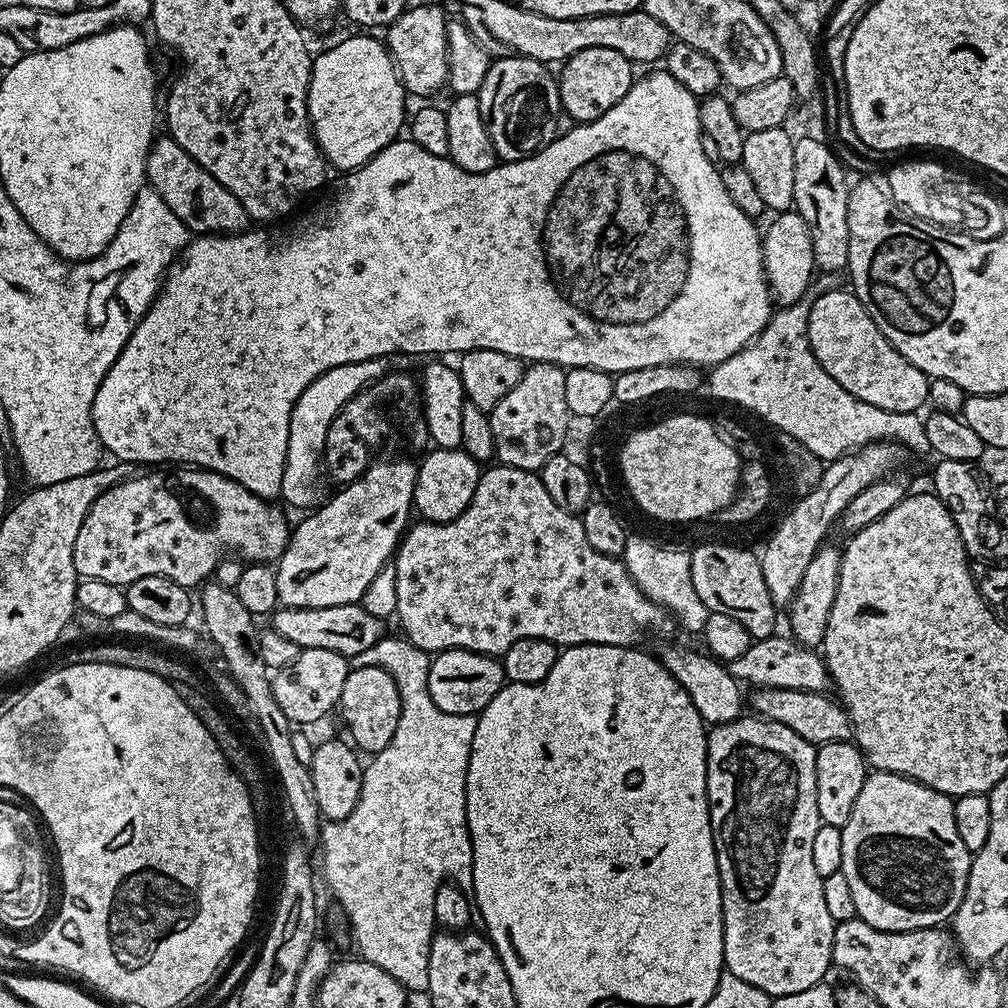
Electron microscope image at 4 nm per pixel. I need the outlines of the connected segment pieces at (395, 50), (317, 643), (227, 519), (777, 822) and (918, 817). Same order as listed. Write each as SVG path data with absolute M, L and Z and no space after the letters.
M439 3L420 4L417 8L405 7L394 23L383 33L388 52L404 83L405 93L412 96L432 96L448 82L448 59L446 58L446 26L449 17Z
M359 602L342 606L322 606L321 608L285 608L279 607L270 618L271 627L290 638L300 649L332 650L344 657L362 654L362 650L370 650L374 642L384 639L386 635L385 621L369 614Z
M180 466L175 470L148 470L145 472L148 472L145 476L137 474L131 480L115 484L110 490L106 490L106 494L97 498L94 506L90 506L90 510L86 514L86 522L82 522L82 530L78 530L78 542L74 542L74 566L83 579L98 578L102 582L126 586L130 582L138 582L138 578L161 576L170 578L182 585L183 588L192 590L203 585L215 573L218 562L229 554L235 554L245 562L276 562L286 550L290 539L290 523L288 524L287 518L284 517L283 510L285 511L285 509L279 503L263 500L258 494L246 490L246 486L242 486L222 474L201 470L195 466Z
M747 718L732 720L728 724L717 724L707 729L708 733L708 753L706 754L706 790L708 791L708 809L710 810L710 826L714 834L714 850L718 858L718 870L720 871L720 889L722 890L722 922L724 923L724 966L730 973L734 974L734 978L742 978L742 982L750 982L750 986L758 986L758 990L766 990L766 994L773 998L777 996L785 996L786 994L798 994L802 990L810 990L810 986L821 983L825 979L824 976L828 972L828 968L833 967L832 947L834 946L834 930L837 921L830 918L830 910L826 910L826 897L822 894L822 882L824 877L818 874L818 870L814 867L813 843L814 834L818 834L822 823L818 814L818 806L816 805L816 749L817 745L806 742L798 734L794 734L794 730L790 730L790 726L782 726L782 722L774 722L763 718L753 719L753 724Z
M893 772L865 775L858 802L842 834L842 866L859 919L883 932L905 932L947 925L966 894L973 853L966 850L954 822L953 797Z

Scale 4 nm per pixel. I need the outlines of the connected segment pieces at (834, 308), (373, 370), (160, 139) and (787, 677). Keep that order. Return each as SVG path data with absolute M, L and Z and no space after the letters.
M824 292L813 299L808 341L822 370L826 370L846 394L854 394L856 400L870 402L870 406L878 406L878 410L915 413L927 402L930 377L885 338L855 292Z
M383 359L367 360L366 362L350 362L346 366L334 366L334 370L326 370L306 390L302 390L302 398L294 406L290 414L290 442L286 446L286 464L282 474L280 496L285 505L293 504L296 508L312 510L321 503L320 476L322 480L322 457L326 430L330 430L330 422L368 384L384 377L386 365Z
M160 134L153 139L146 170L147 183L162 194L164 204L182 218L189 233L239 234L249 227L250 217L242 202L238 202L238 198L234 198L234 194L230 194L230 190L226 190L210 170L198 166L198 162L194 162L194 158L190 158L190 154L186 154L186 150L182 150L171 136Z
M773 634L753 642L750 650L742 654L742 658L727 661L728 673L738 682L752 684L753 689L781 688L827 693L830 688L830 677L828 667L824 665L823 655L819 651L802 647L787 635L784 636Z

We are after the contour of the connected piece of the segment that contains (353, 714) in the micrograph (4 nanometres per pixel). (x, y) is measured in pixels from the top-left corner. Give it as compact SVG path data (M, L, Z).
M378 666L351 669L346 682L343 683L339 712L345 726L348 727L347 739L361 753L375 754L386 750L390 746L390 738L394 738L394 730L398 730L400 717L398 686L394 678L390 678L390 674Z

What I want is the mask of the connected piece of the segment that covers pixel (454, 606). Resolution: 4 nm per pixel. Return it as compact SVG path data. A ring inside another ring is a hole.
M495 467L489 472L488 469L481 471L478 490L474 490L474 498L470 498L470 506L465 512L458 514L458 518L448 520L445 524L413 523L405 531L394 553L396 570L394 590L398 594L395 619L400 620L401 630L399 629L399 631L411 644L429 654L445 652L451 648L461 648L496 658L522 638L542 638L557 646L609 644L610 646L630 648L639 645L641 643L639 640L644 640L647 636L660 636L663 632L674 628L674 621L668 611L661 604L655 604L653 600L646 598L646 594L642 594L642 590L636 585L634 578L630 578L623 559L598 554L594 550L594 546L590 546L590 542L586 542L583 519L577 513L567 512L562 510L562 506L557 506L554 498L550 498L550 494L546 494L546 486L542 486L536 472L527 472L521 468Z

